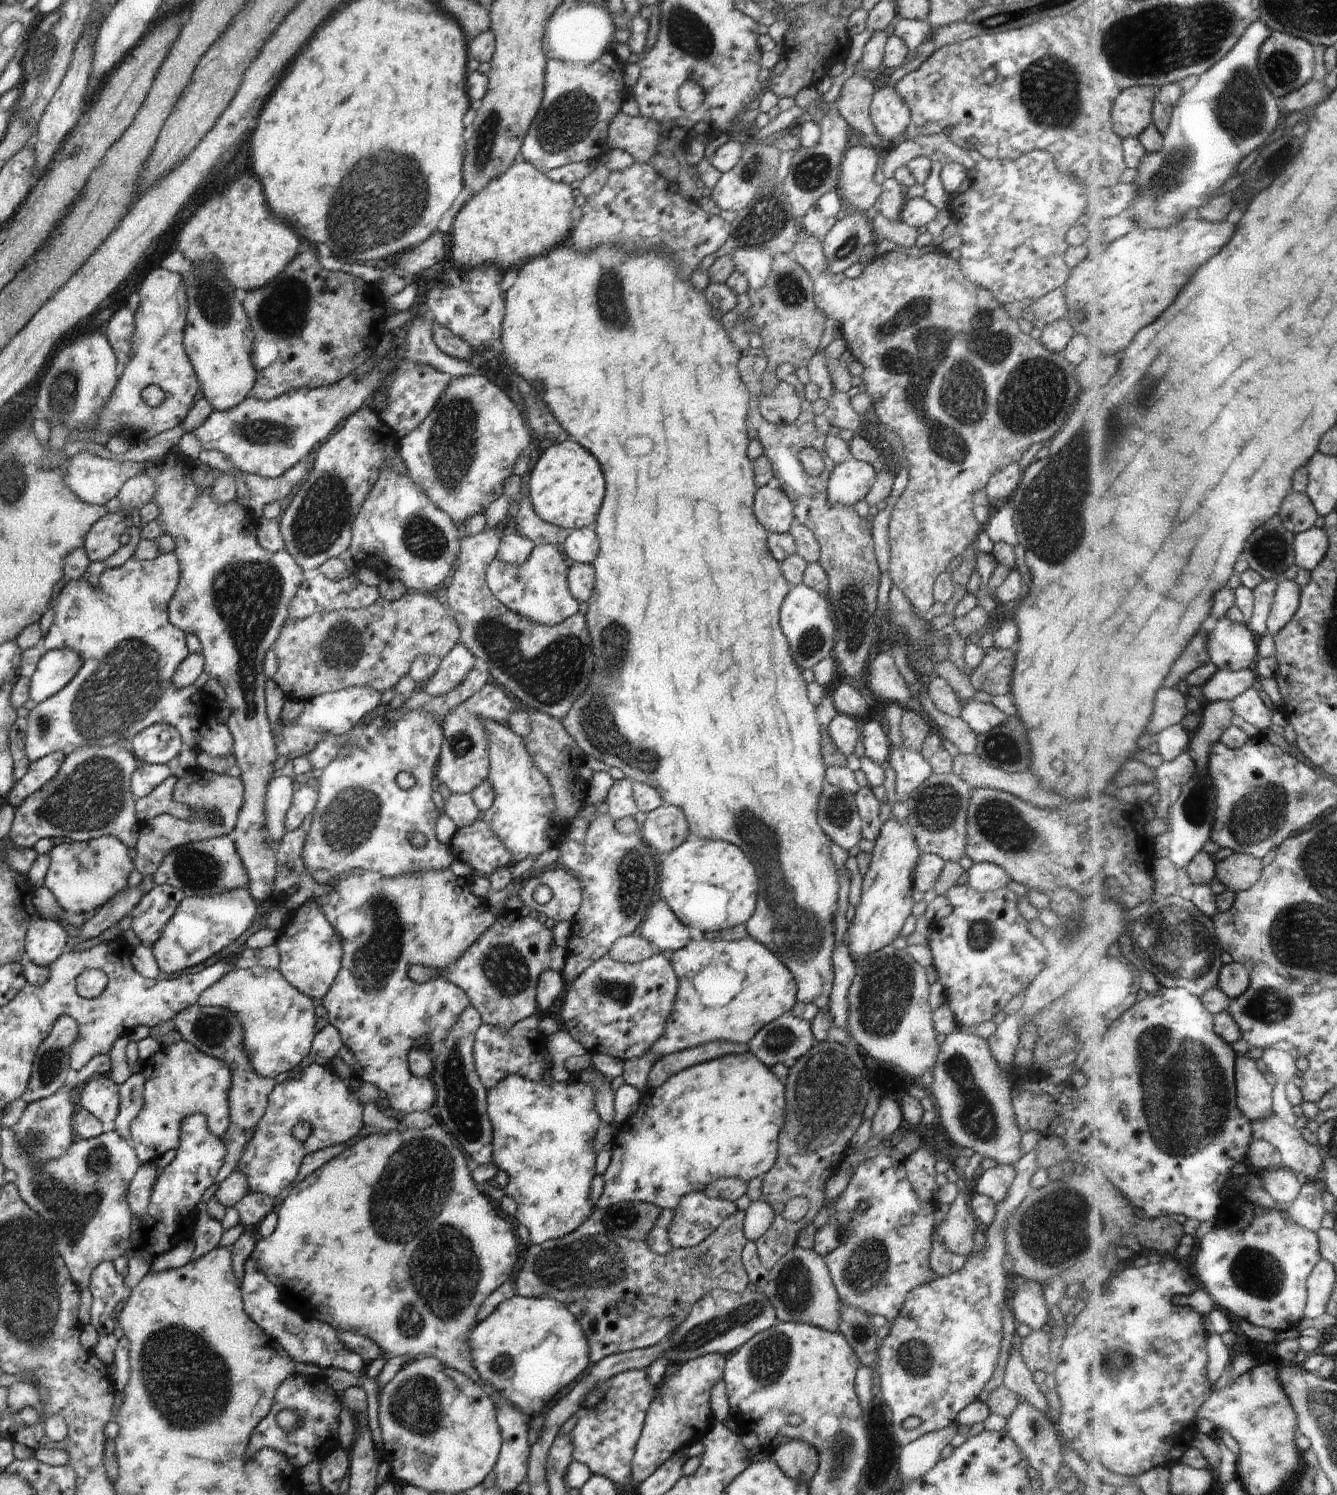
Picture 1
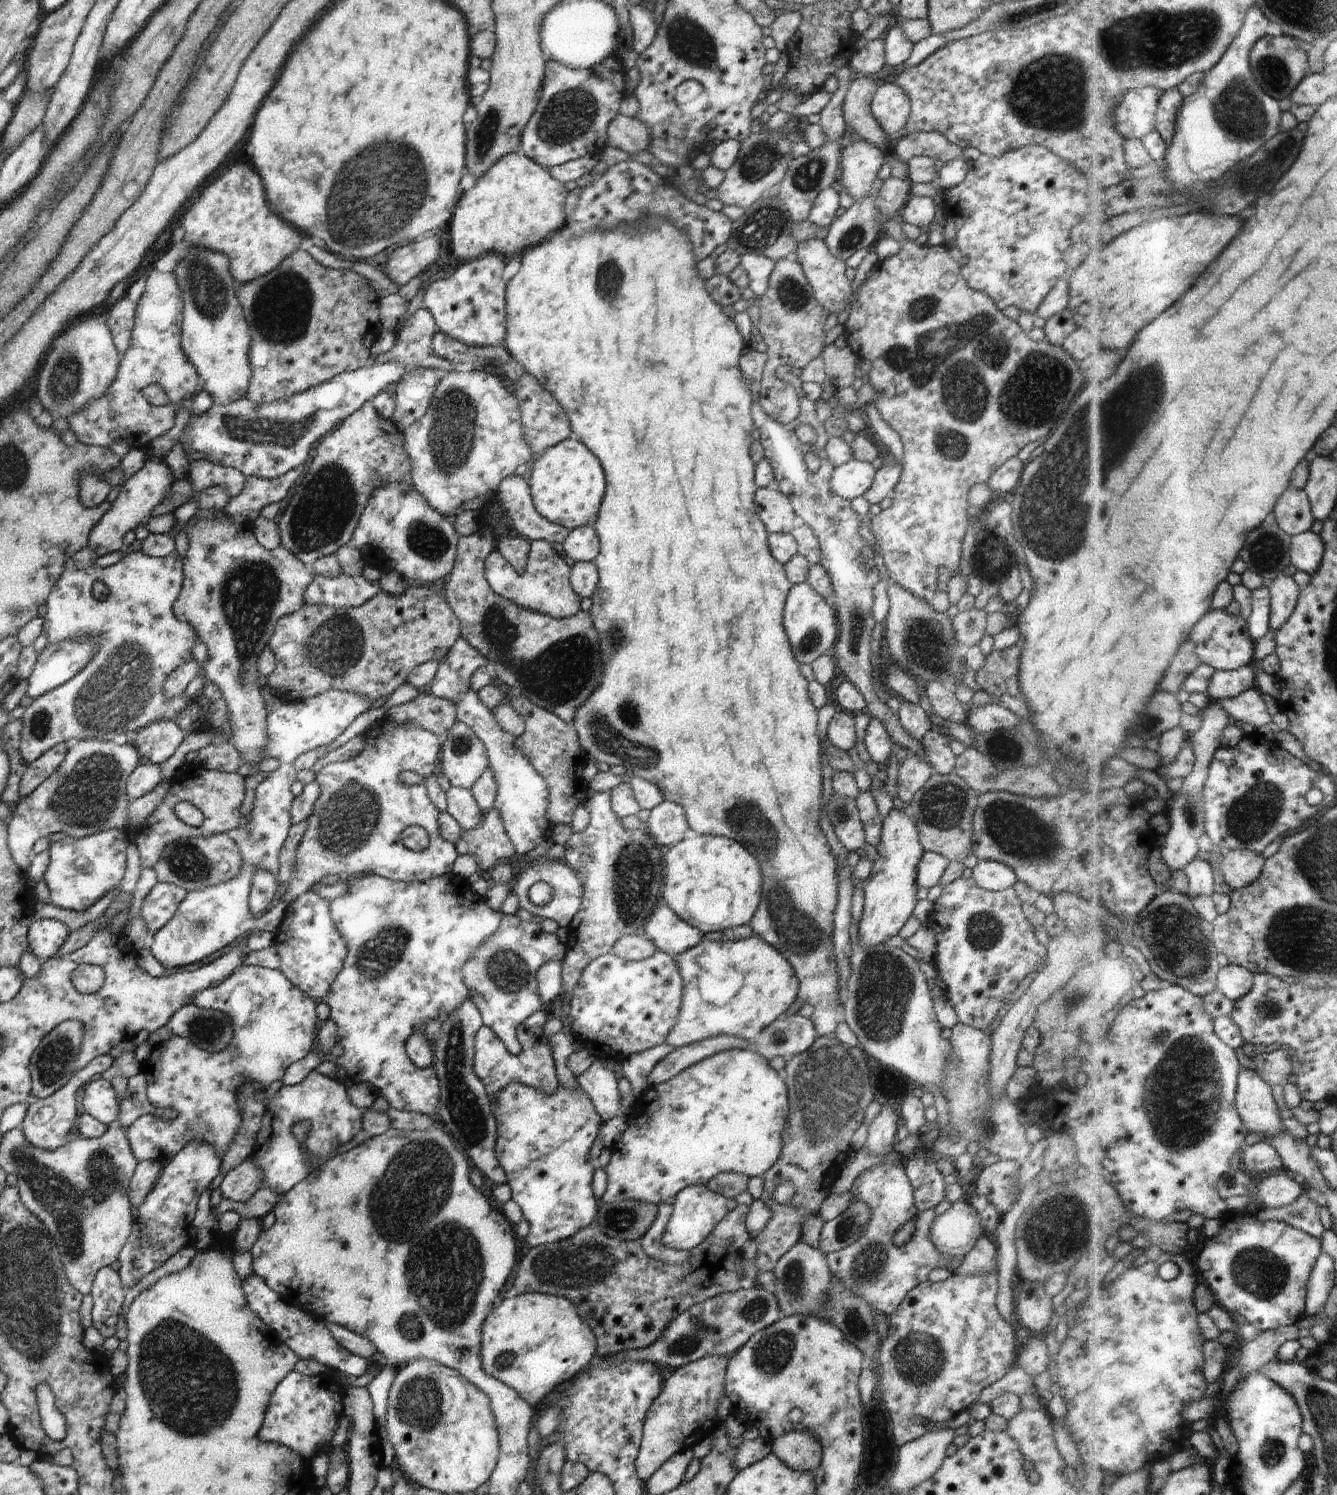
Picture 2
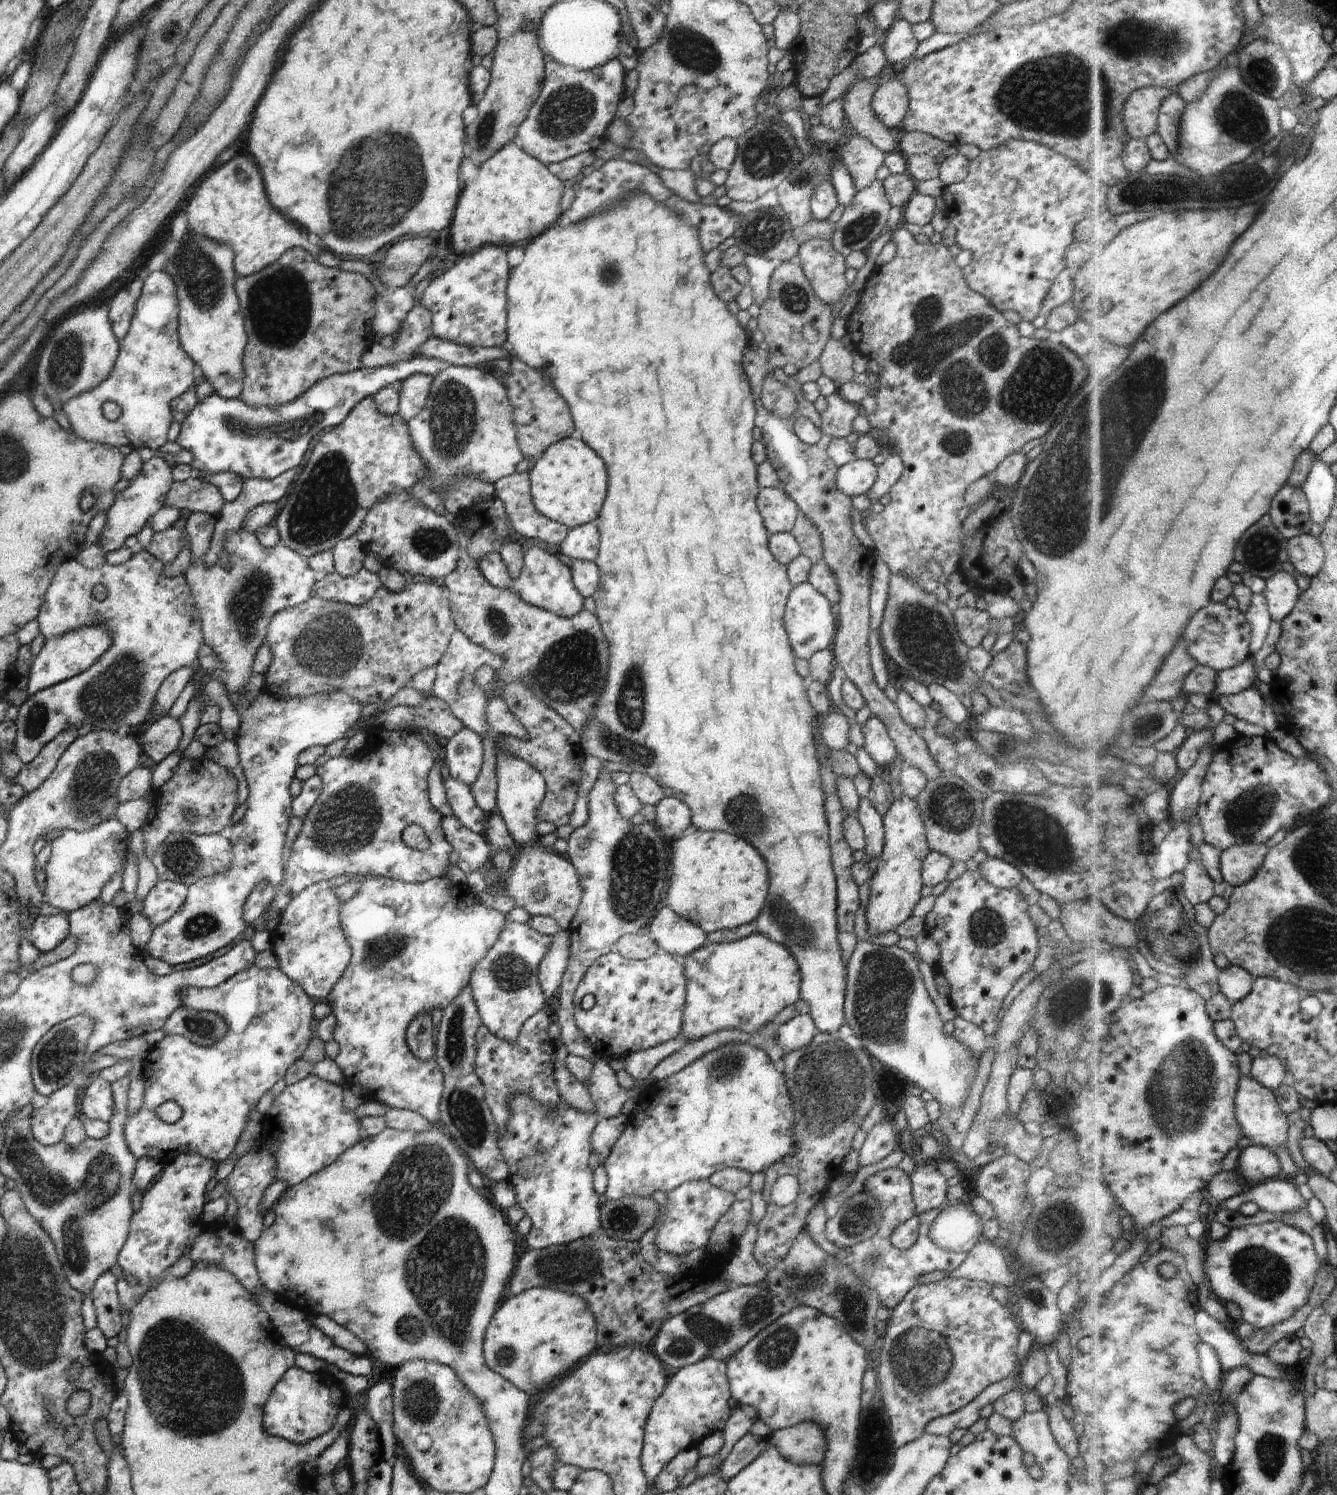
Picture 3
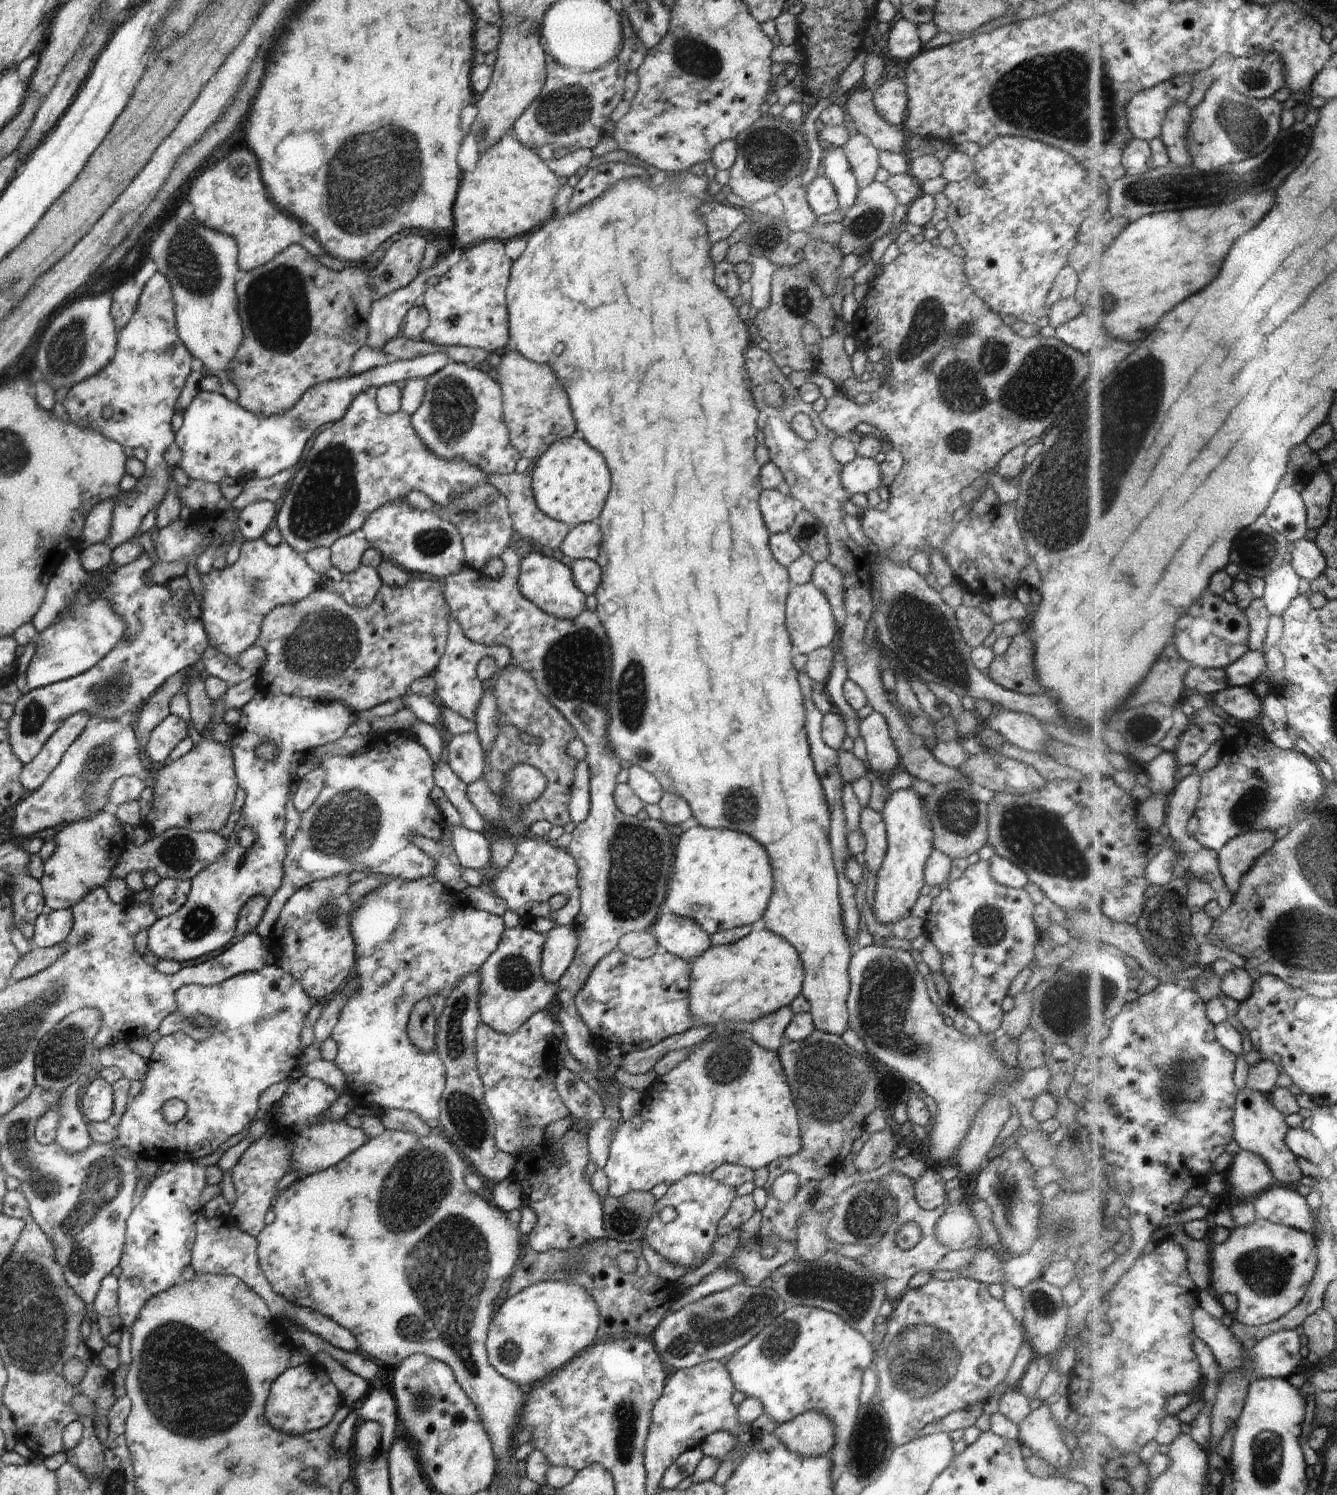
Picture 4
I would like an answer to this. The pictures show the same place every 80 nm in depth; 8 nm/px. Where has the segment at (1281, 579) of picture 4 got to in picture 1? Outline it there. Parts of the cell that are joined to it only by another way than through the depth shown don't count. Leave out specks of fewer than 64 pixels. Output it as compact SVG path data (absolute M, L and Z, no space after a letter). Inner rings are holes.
M1282 578L1269 620L1269 634L1274 638L1291 623L1291 620L1295 619L1301 607L1303 589L1295 581Z

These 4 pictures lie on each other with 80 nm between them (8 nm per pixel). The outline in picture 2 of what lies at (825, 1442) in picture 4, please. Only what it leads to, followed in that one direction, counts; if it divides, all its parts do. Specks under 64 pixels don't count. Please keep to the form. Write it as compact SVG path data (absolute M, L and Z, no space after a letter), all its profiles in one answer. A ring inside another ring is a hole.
M792 1431L771 1440L771 1452L788 1468L813 1473L821 1463L822 1447L805 1431Z

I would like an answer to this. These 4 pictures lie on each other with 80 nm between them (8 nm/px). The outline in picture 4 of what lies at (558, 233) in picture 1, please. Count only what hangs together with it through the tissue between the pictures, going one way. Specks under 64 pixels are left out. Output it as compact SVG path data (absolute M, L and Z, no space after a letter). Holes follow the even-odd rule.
M506 133L486 153L472 172L461 173L454 201L452 236L460 249L492 239L507 240L524 236L558 215L553 207L560 188L558 177L533 150L526 148L512 133Z

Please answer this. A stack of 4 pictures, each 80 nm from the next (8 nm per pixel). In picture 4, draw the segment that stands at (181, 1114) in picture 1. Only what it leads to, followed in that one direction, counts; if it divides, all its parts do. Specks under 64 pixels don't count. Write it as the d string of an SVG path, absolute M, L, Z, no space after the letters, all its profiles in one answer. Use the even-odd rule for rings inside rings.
M276 964L237 974L214 986L186 985L176 991L175 997L175 1011L179 1015L207 1016L215 1024L214 1032L205 1041L194 1040L181 1032L160 1037L148 1059L149 1069L141 1081L142 1090L130 1100L119 1122L116 1141L138 1156L165 1158L180 1155L184 1159L196 1160L214 1154L228 1138L246 1130L258 1112L262 1092L296 1072L305 1045L300 1033L314 1000L293 976L287 975ZM168 1099L180 1099L188 1109L186 1116L176 1124L170 1124L161 1111Z

